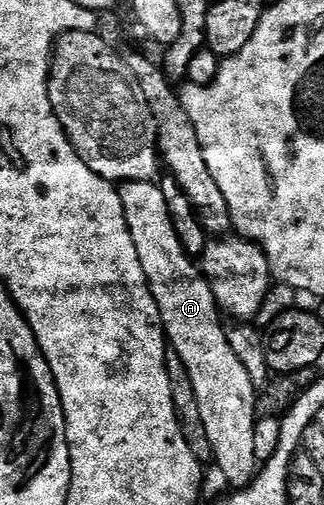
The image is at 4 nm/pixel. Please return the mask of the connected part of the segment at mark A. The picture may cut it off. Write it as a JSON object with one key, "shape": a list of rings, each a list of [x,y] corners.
{"shape":[[[129,180],[120,183],[118,188],[117,204],[123,213],[123,222],[129,226],[133,246],[137,246],[137,258],[147,284],[151,287],[151,293],[159,311],[159,323],[163,326],[169,348],[181,356],[181,361],[188,370],[189,379],[193,382],[201,419],[212,446],[213,464],[221,467],[232,489],[246,488],[257,475],[257,461],[253,454],[257,390],[253,382],[249,382],[249,374],[245,366],[241,366],[237,354],[233,354],[233,346],[229,346],[227,328],[225,323],[223,324],[224,317],[221,315],[219,305],[215,303],[209,282],[204,278],[200,265],[181,246],[181,238],[177,238],[173,217],[169,214],[169,202],[165,202],[162,187],[149,180]]]}

